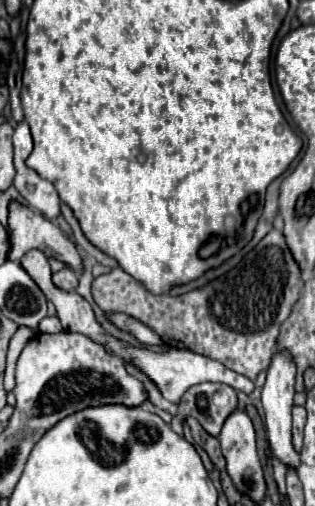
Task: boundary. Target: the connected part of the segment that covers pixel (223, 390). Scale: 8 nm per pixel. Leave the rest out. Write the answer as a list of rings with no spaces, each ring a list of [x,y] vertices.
[[[198,383],[182,395],[178,413],[196,417],[210,435],[218,435],[224,419],[236,409],[236,403],[236,391],[230,385]]]

